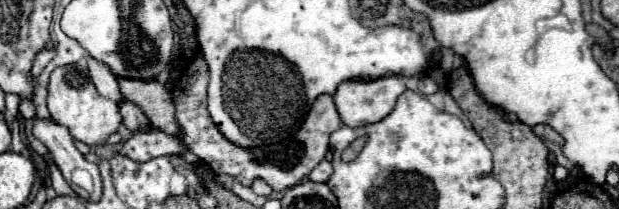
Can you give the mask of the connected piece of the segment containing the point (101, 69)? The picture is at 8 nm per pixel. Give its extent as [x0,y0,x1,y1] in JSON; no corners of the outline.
[85,54,123,100]

